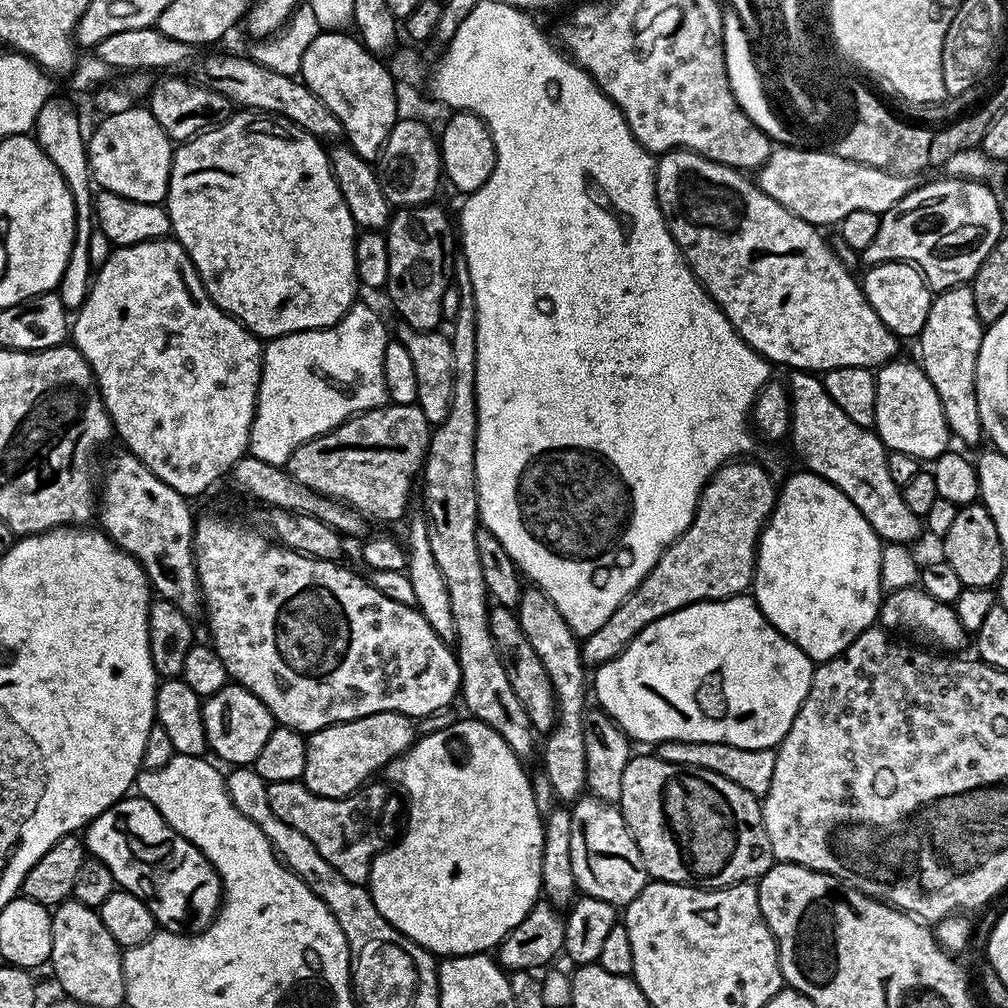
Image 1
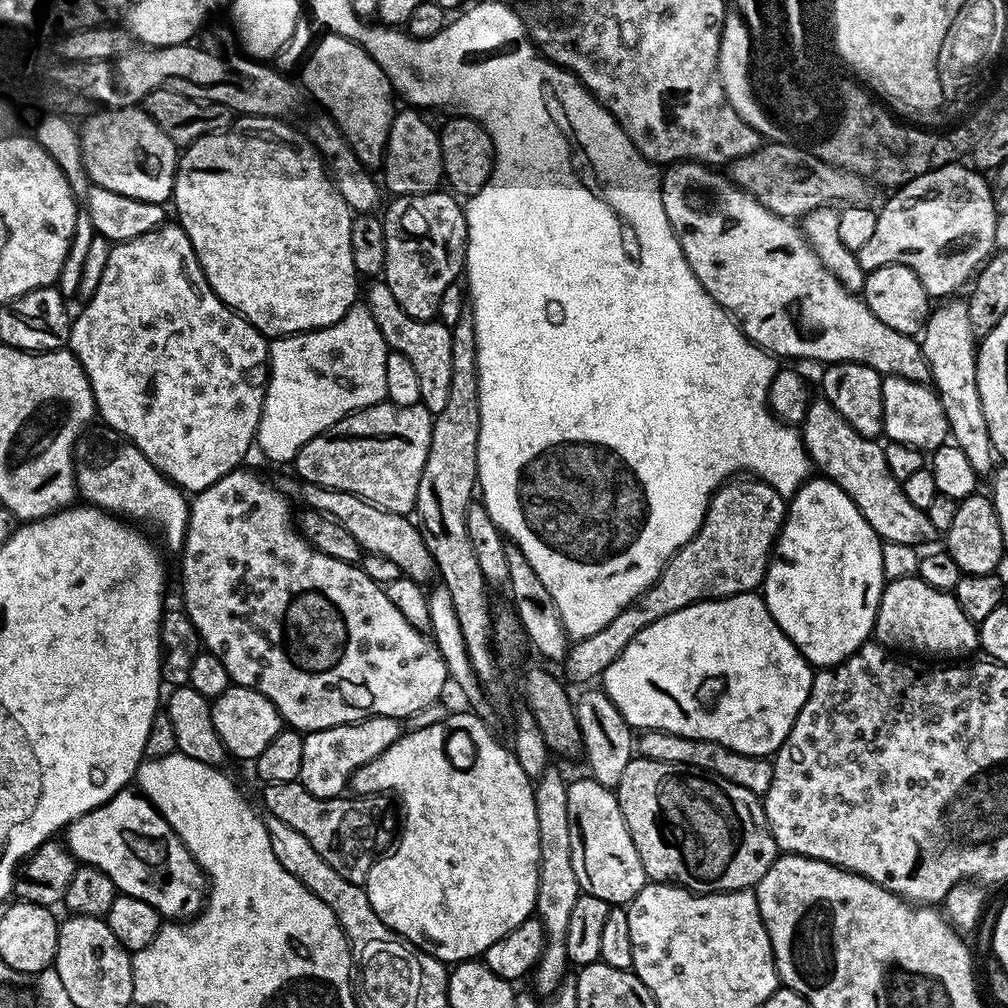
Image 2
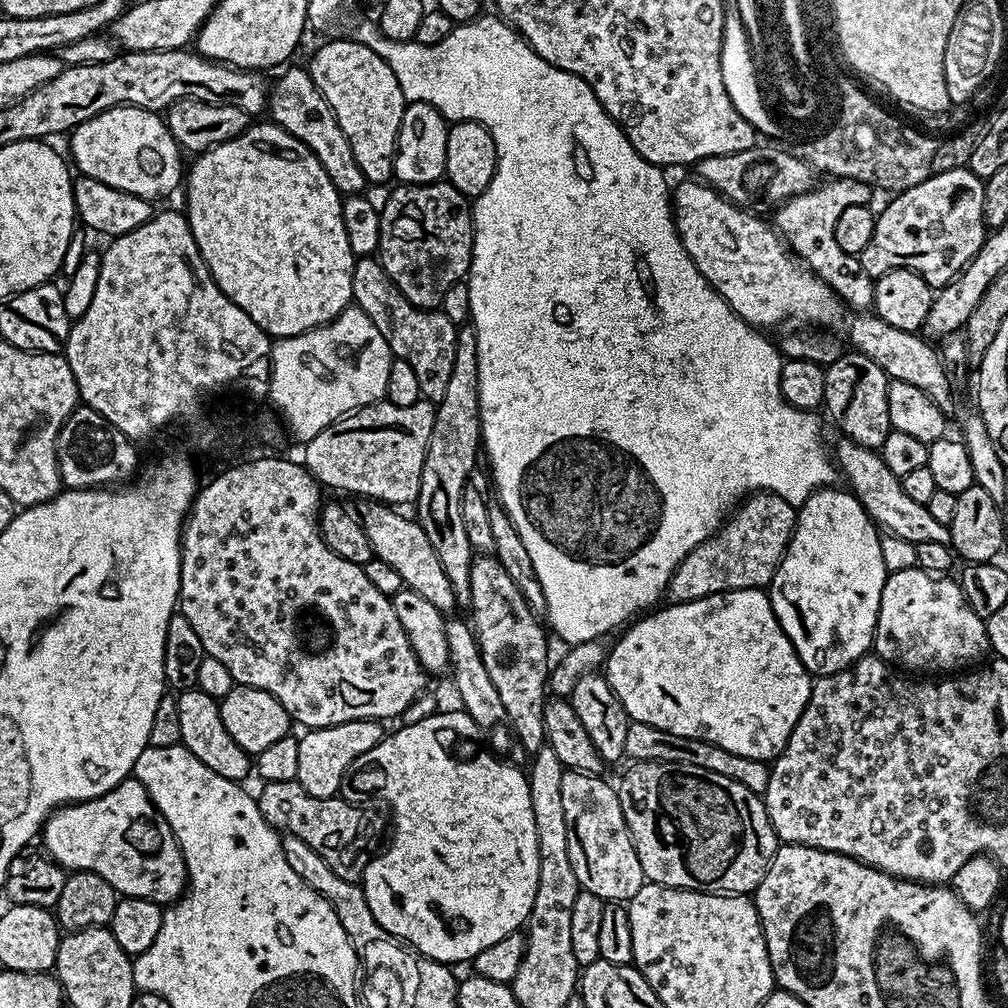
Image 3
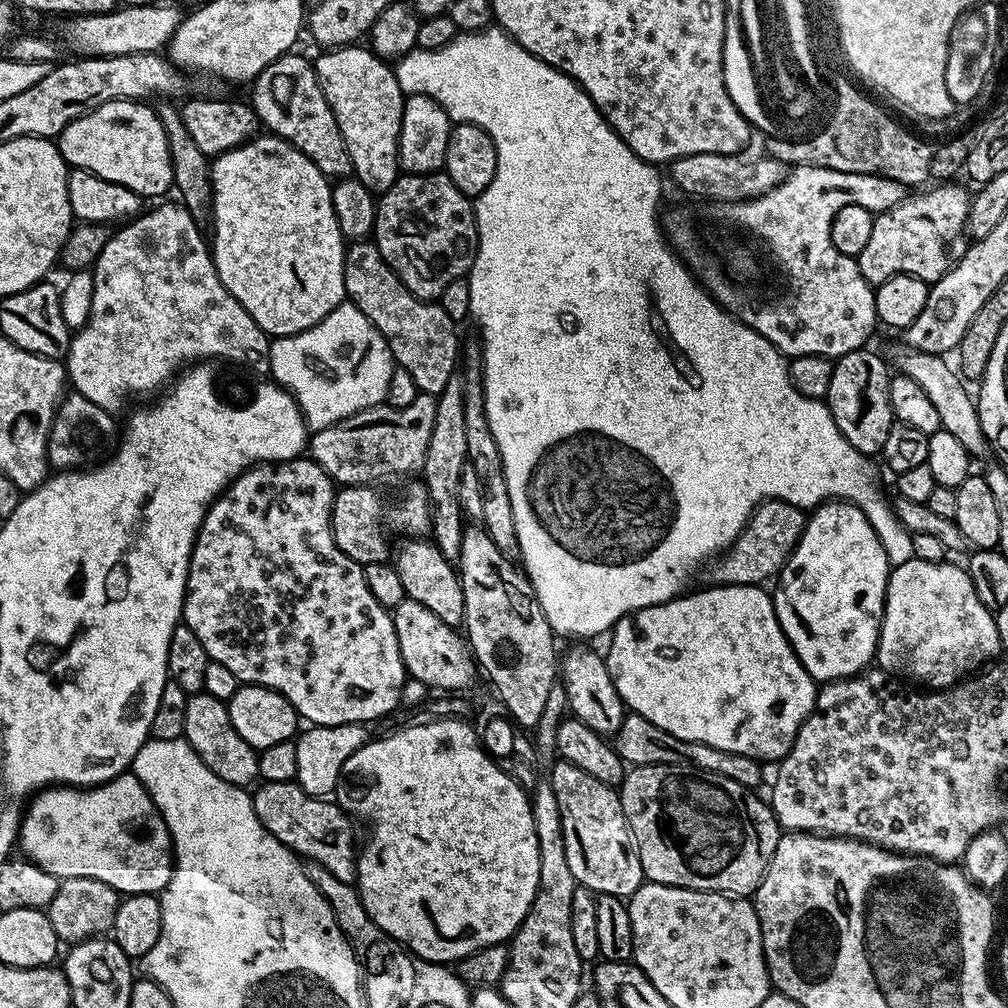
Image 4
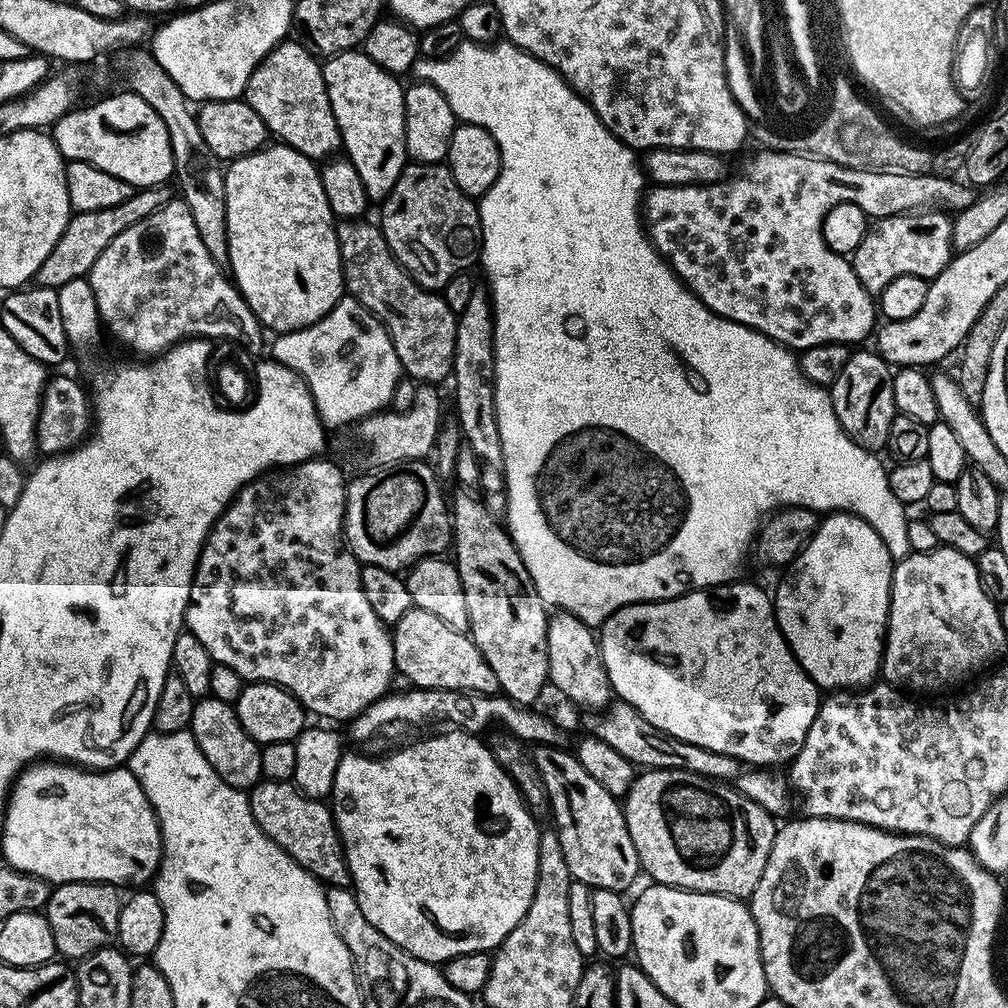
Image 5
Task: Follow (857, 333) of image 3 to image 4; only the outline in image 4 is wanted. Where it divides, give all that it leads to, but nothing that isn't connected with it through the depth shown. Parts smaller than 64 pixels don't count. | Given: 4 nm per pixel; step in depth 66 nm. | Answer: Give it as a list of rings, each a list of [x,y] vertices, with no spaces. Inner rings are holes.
[[[899,346],[886,352],[887,359],[891,367],[897,373],[906,378],[914,378],[922,390],[926,390],[930,402],[934,402],[934,407],[938,410],[938,418],[943,431],[954,434],[962,446],[966,446],[969,454],[976,454],[986,448],[982,422],[980,421],[980,409],[977,401],[968,393],[969,385],[962,379],[959,371],[947,364],[945,357],[941,354],[930,354],[929,352],[913,352],[907,346]]]

